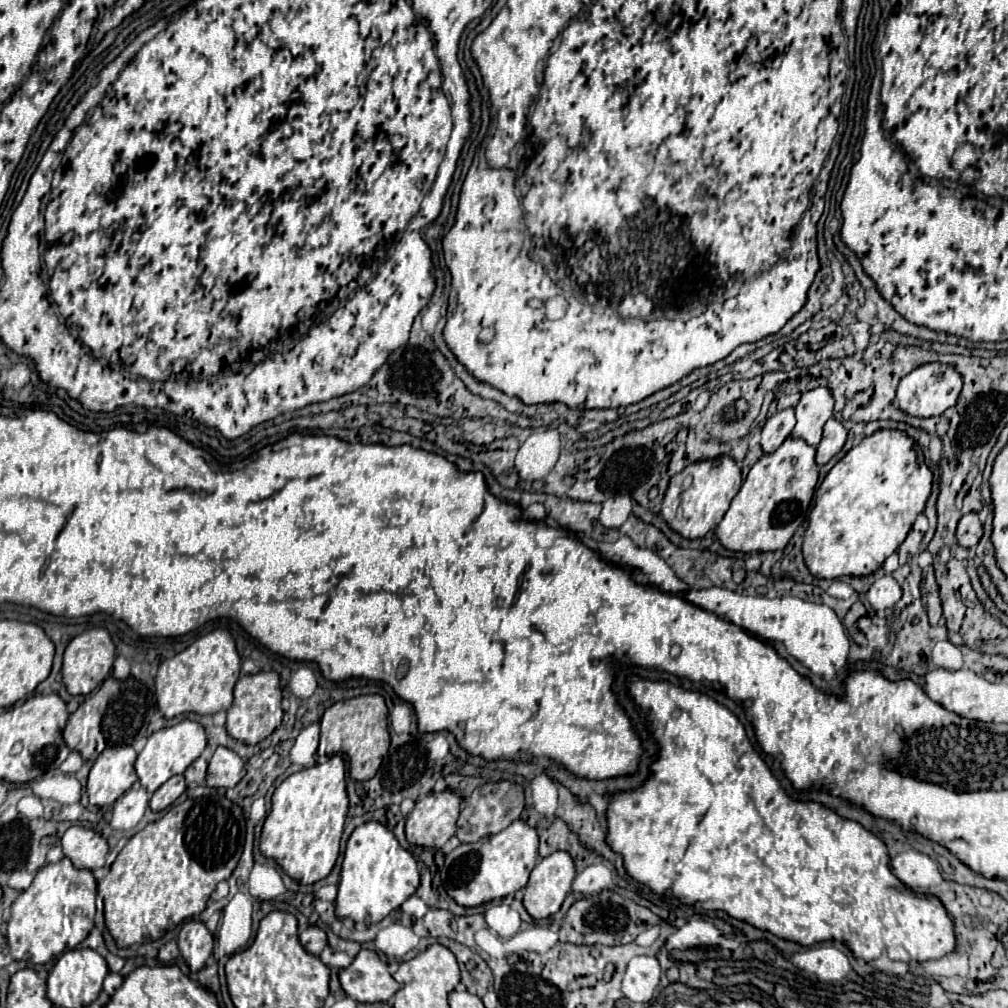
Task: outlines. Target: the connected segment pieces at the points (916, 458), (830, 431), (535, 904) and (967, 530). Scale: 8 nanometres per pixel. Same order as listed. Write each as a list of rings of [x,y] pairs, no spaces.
[[[878,429],[864,437],[816,489],[802,547],[810,573],[820,579],[872,575],[904,543],[930,493],[932,471],[906,431]]]
[[[828,419],[826,425],[824,425],[824,435],[822,435],[822,441],[818,445],[818,453],[816,453],[816,463],[818,465],[824,465],[828,463],[834,455],[838,455],[846,443],[846,437],[848,437],[848,431],[846,427],[838,421],[838,419]]]
[[[556,851],[538,861],[524,889],[524,907],[538,921],[554,915],[568,895],[576,875],[570,853]]]
[[[968,513],[960,519],[958,523],[958,531],[956,531],[956,539],[962,547],[966,549],[972,549],[978,545],[978,541],[982,539],[982,533],[984,533],[984,527],[978,519],[978,513]]]

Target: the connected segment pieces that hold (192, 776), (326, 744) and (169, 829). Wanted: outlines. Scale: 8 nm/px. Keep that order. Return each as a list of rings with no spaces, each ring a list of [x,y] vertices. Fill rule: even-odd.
[[[198,757],[198,759],[184,771],[186,781],[188,781],[188,783],[204,783],[206,767],[208,767],[208,761],[206,761],[204,757]]]
[[[360,695],[348,701],[338,701],[328,707],[320,719],[320,747],[318,755],[348,755],[350,777],[366,781],[376,775],[382,759],[388,755],[388,707],[382,695]]]
[[[208,795],[200,799],[186,799],[184,803],[172,805],[168,813],[148,823],[138,831],[124,849],[118,853],[110,867],[110,873],[98,883],[98,895],[104,899],[106,927],[118,947],[130,947],[134,943],[146,943],[160,939],[168,929],[184,923],[186,919],[198,917],[212,891],[222,879],[228,879],[238,865],[240,851],[244,847],[246,819],[242,809],[226,795]]]

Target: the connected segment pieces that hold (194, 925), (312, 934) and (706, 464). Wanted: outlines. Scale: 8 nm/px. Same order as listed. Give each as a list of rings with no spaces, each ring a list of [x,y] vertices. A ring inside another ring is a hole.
[[[192,919],[182,925],[178,933],[178,947],[182,957],[186,959],[190,971],[198,971],[204,967],[206,959],[212,955],[214,947],[214,937],[206,929],[206,925],[198,919]]]
[[[312,925],[312,927],[308,927],[308,929],[304,929],[304,931],[300,933],[300,943],[302,943],[302,947],[304,947],[308,953],[320,955],[322,949],[328,945],[328,939],[326,939],[326,933],[324,933],[320,927]]]
[[[730,455],[696,461],[670,479],[668,489],[664,493],[660,515],[682,537],[700,539],[722,521],[732,499],[740,491],[740,485],[742,485],[742,471]]]

